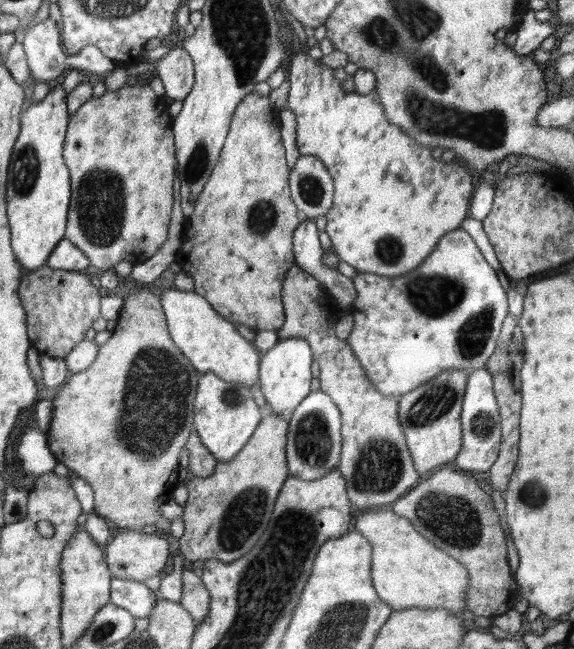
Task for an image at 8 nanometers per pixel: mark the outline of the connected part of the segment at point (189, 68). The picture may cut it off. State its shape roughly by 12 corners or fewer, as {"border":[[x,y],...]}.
{"border":[[172,46],[154,68],[167,98],[184,100],[195,68],[183,46]]}

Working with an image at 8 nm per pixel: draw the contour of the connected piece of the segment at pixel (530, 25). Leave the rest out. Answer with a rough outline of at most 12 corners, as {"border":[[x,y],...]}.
{"border":[[528,8],[515,28],[518,38],[512,49],[528,57],[556,31],[538,22]]}

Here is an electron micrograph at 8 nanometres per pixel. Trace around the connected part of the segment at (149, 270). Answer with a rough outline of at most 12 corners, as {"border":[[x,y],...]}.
{"border":[[180,203],[172,204],[167,239],[133,265],[132,289],[154,283],[176,261],[184,241]]}

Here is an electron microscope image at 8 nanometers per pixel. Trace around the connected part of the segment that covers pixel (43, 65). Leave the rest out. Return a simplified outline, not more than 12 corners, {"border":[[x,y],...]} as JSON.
{"border":[[38,22],[22,38],[36,82],[70,67],[60,23]]}

